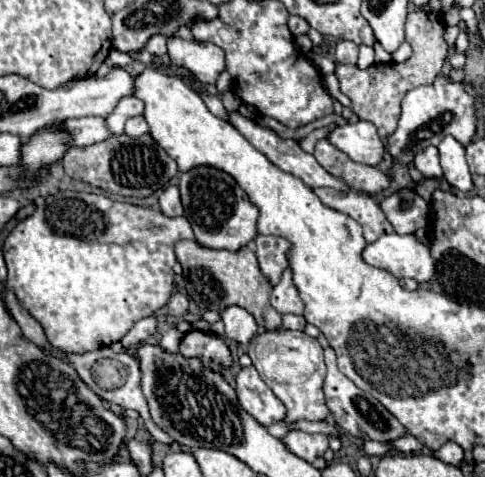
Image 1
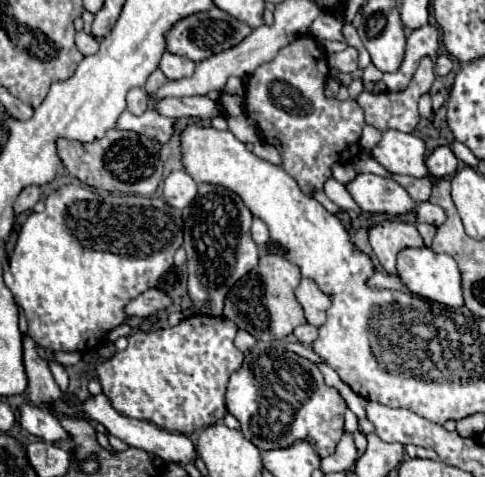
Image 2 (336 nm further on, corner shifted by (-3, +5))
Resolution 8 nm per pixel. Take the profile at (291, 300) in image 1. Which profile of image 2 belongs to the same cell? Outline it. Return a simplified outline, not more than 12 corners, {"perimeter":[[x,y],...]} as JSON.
{"perimeter":[[302,279],[294,291],[306,321],[320,327],[330,305],[314,281]]}

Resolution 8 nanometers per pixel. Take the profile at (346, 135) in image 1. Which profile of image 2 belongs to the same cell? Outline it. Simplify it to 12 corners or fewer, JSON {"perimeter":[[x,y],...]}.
{"perimeter":[[388,129],[372,157],[390,173],[426,177],[426,145]]}

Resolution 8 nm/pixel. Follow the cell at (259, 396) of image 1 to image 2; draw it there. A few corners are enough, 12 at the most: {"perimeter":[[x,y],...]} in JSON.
{"perimeter":[[266,343],[226,409],[260,451],[344,433],[344,399],[312,361]]}

